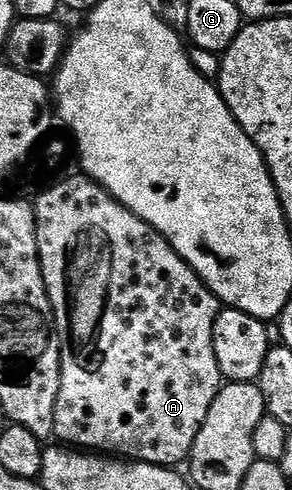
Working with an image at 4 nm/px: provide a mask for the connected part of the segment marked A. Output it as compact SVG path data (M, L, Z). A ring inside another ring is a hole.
M86 175L56 180L34 198L35 234L39 248L39 262L49 295L51 310L55 316L55 332L59 339L61 359L61 387L55 408L54 436L64 446L78 447L83 451L98 451L103 455L118 455L132 461L147 461L151 465L178 466L178 461L186 462L191 456L191 448L197 439L197 431L213 407L225 379L217 367L217 355L213 351L213 327L221 308L218 297L210 287L198 277L193 267L187 265L175 248L149 223L145 223L133 211L129 211L117 199L108 195L97 182Z

